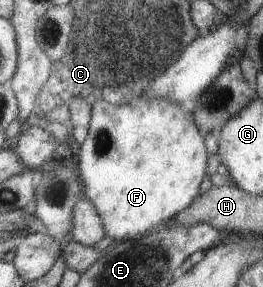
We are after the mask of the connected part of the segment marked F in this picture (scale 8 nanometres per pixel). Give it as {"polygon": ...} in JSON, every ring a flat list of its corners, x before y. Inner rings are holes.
{"polygon":[[141,97,117,105,104,101,96,101,90,105,87,135,83,139,83,142,79,144,79,149,77,149,76,171,79,183,81,183,81,197,85,197,93,205,93,209,95,209,95,213,97,213,101,221,101,225,103,225,105,236,111,237,113,242,128,241,129,239,133,239,133,237,143,236,153,229,160,228,163,225,167,226,179,211,187,207,197,197,199,183,201,183,205,176,207,155,209,153,205,149,204,137,199,134,195,123,193,123,191,113,179,109,179,103,175,103,175,101,173,103,167,101,167,99,153,99,151,101,151,99,141,99]]}

